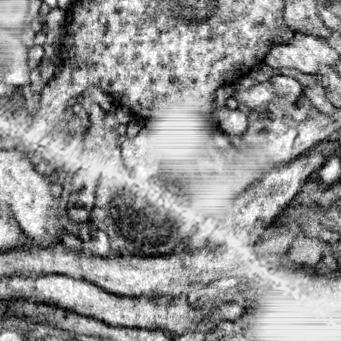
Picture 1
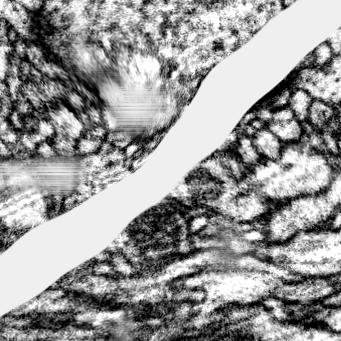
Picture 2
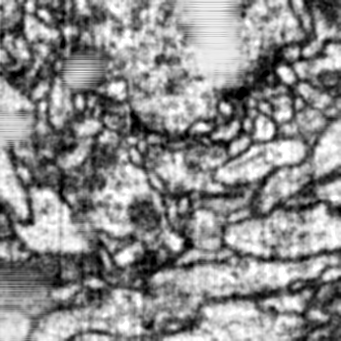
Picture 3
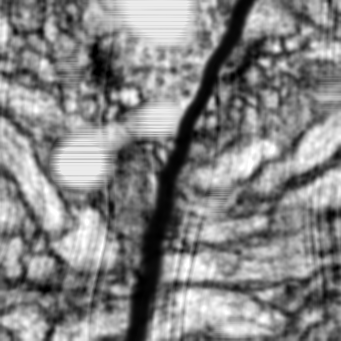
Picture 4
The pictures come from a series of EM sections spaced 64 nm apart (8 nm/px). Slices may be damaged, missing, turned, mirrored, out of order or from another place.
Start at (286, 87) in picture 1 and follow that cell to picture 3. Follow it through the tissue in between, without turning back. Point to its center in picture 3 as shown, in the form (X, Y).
(286, 76)

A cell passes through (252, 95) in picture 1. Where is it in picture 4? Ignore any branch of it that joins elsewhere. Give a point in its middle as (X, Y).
(270, 98)

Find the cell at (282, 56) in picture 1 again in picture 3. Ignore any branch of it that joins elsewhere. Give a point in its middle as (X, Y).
(336, 68)

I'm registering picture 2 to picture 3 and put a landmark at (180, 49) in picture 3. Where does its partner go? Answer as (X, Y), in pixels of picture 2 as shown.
(167, 28)

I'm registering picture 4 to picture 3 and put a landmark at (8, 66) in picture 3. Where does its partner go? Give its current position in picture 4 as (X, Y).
(27, 72)

